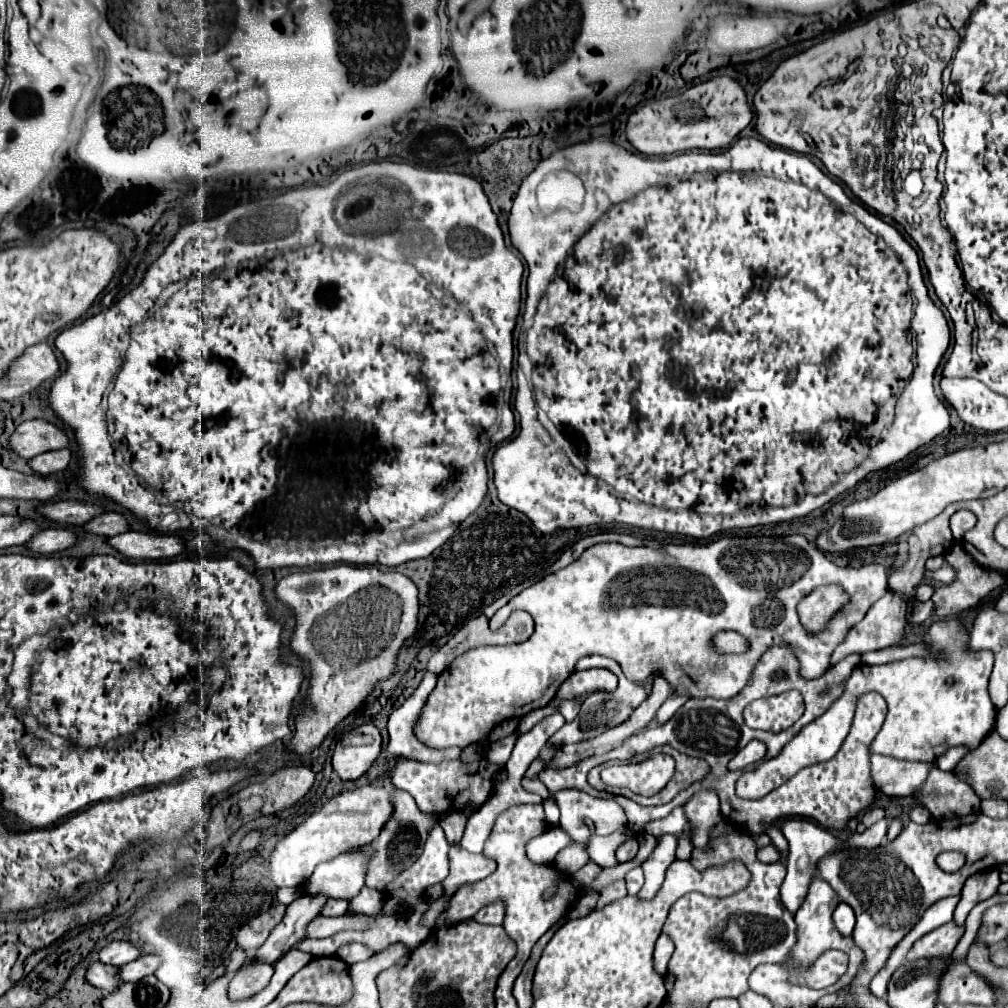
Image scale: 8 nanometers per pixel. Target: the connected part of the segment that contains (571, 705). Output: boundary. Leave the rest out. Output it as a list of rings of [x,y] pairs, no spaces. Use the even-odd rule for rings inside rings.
[[[554,699],[552,703],[556,705],[558,713],[560,713],[566,721],[572,721],[572,719],[578,715],[580,701],[576,701],[576,699]]]

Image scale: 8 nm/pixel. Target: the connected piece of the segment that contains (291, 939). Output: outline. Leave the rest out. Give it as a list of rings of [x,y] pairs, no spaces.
[[[324,895],[318,897],[298,897],[286,907],[286,915],[282,921],[272,929],[270,937],[264,941],[264,945],[256,951],[256,961],[274,963],[282,953],[290,951],[300,939],[304,939],[304,927],[308,921],[312,921],[316,915],[320,915],[322,905],[326,903]]]

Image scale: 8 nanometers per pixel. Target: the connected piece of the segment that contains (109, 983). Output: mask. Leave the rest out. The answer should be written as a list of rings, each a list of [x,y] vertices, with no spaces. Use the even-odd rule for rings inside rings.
[[[92,961],[92,963],[88,965],[88,969],[86,969],[86,981],[88,981],[90,985],[100,987],[100,989],[104,989],[106,993],[110,993],[110,991],[114,991],[114,989],[120,985],[116,973],[118,973],[116,967],[104,965],[102,961]]]

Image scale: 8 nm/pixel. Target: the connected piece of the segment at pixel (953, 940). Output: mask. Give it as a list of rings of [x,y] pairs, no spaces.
[[[954,921],[940,925],[938,929],[920,937],[906,953],[906,959],[916,961],[926,955],[950,955],[958,945],[958,941],[962,939],[962,935],[964,935],[964,927],[956,925]]]

